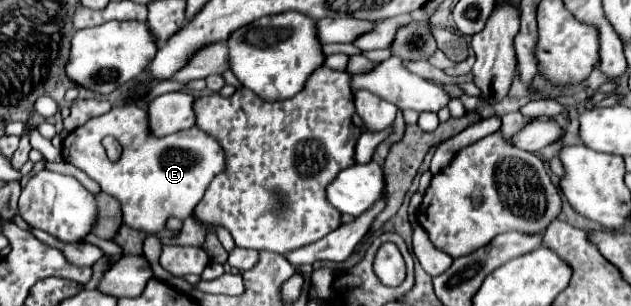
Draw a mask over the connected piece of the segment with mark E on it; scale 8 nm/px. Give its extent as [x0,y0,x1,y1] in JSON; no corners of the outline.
[63,107,225,233]

